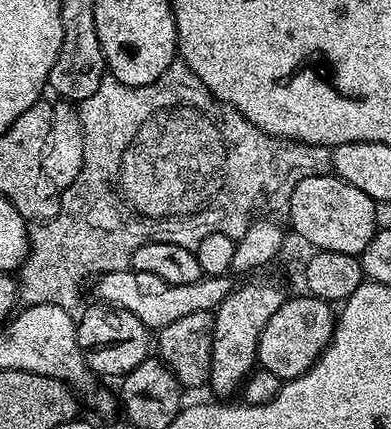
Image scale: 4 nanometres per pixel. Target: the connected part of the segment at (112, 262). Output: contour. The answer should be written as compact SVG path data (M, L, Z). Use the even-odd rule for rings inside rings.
M177 59L177 60L175 60L175 61L173 61L173 62L172 62L172 65L171 65L171 67L170 67L170 68L168 68L168 69L167 69L167 71L166 71L166 72L165 72L165 73L163 73L163 75L162 75L162 76L160 76L160 77L159 77L159 79L158 79L158 80L157 80L157 81L155 81L155 82L154 82L154 83L150 83L150 84L149 84L149 85L124 85L124 84L122 84L122 83L121 83L121 81L118 81L118 80L115 80L115 79L105 79L105 80L104 80L104 82L103 82L103 83L101 83L101 84L100 84L100 86L99 86L99 87L98 87L98 91L94 91L94 95L90 95L90 99L86 99L86 100L85 100L85 101L82 101L82 102L79 102L79 105L78 105L78 112L79 112L79 114L80 114L80 122L81 122L81 123L82 123L82 127L83 127L83 128L84 128L84 158L83 158L83 159L82 159L82 167L81 167L81 168L80 168L80 170L79 170L79 171L78 171L78 179L74 179L74 183L73 183L73 184L72 184L72 185L69 185L69 186L68 186L68 188L67 188L67 189L65 189L65 190L63 190L63 193L62 193L62 197L64 197L64 202L62 202L62 203L61 203L61 205L60 205L60 210L58 210L58 209L59 209L59 205L58 205L58 208L57 208L57 209L56 209L56 210L55 210L55 213L56 213L56 212L57 212L57 213L56 213L56 217L52 217L52 216L49 216L49 217L48 217L48 218L47 218L47 219L44 219L44 220L48 220L48 219L49 219L49 221L44 221L44 222L42 222L42 223L41 223L41 225L35 225L35 224L33 224L33 225L32 225L32 226L31 226L31 229L30 229L30 248L29 248L29 250L28 250L28 256L27 256L27 257L25 257L25 258L24 258L24 264L23 264L23 266L22 266L22 268L21 268L21 269L20 269L20 270L19 270L19 273L18 273L18 297L19 297L19 300L20 300L20 301L21 301L21 302L23 302L23 304L24 304L24 305L41 305L41 304L42 304L42 303L50 303L50 304L51 304L51 305L57 305L57 306L58 306L58 307L62 307L62 308L63 308L63 309L66 309L66 310L71 310L71 309L72 309L72 308L73 308L73 306L72 306L72 304L74 304L74 303L75 303L75 301L76 301L76 300L78 300L78 299L79 299L79 297L80 297L80 284L82 284L82 283L83 283L83 281L84 281L84 280L86 280L86 279L87 279L87 277L89 277L89 279L92 279L92 278L95 278L95 277L96 277L96 276L97 276L97 275L99 275L99 274L101 274L101 273L113 273L113 272L114 272L114 271L118 271L118 270L119 270L119 269L122 269L122 268L125 268L125 267L128 267L128 266L131 266L131 263L132 263L132 252L133 252L133 251L134 251L134 250L135 250L135 249L136 249L136 248L137 248L137 247L139 247L139 245L145 245L145 244L146 244L146 242L147 242L147 241L157 241L157 242L158 242L158 243L174 243L174 244L175 244L175 245L177 245L177 246L178 246L178 247L186 247L186 248L187 248L187 249L191 249L191 250L195 250L195 248L196 248L196 244L197 244L197 243L198 243L198 242L200 242L200 241L201 241L201 240L202 240L202 239L206 239L206 235L210 235L210 234L211 234L211 233L215 233L215 232L216 232L216 231L217 231L217 229L232 229L232 233L240 233L240 229L244 229L244 217L248 217L248 209L252 209L252 201L256 201L256 193L260 193L260 189L272 189L272 185L276 185L276 181L280 181L280 177L284 177L284 173L288 173L288 169L292 169L292 165L304 165L304 169L316 169L316 165L320 165L320 169L321 169L321 171L322 171L322 172L323 172L323 173L328 173L328 172L329 172L329 169L330 169L330 153L329 153L329 150L328 150L328 149L327 149L327 148L325 148L325 146L322 146L322 145L306 145L306 144L304 144L304 142L302 142L302 141L286 141L286 140L284 140L284 138L282 138L282 137L271 137L271 136L270 136L270 135L269 135L269 133L264 133L264 132L262 132L262 130L261 130L261 129L259 129L259 128L258 128L258 127L254 127L254 123L250 123L250 122L249 122L249 121L247 121L247 119L246 119L246 118L244 118L244 117L243 117L243 115L242 115L242 114L241 114L241 113L239 113L239 112L238 112L238 111L237 111L237 109L235 109L235 108L234 108L234 107L230 107L230 106L229 106L229 105L224 105L224 104L223 104L223 102L221 102L221 101L219 101L219 99L217 99L217 98L216 98L216 97L215 97L215 95L214 95L214 94L213 94L213 93L212 93L212 92L210 92L210 90L209 90L209 89L208 89L208 88L207 88L207 87L205 87L205 85L204 85L204 84L203 84L203 83L202 83L202 79L198 79L198 75L194 75L194 71L190 71L190 67L186 67L186 66L185 66L185 65L184 65L184 63L183 63L183 61L181 61L181 60L179 60L179 59Z

